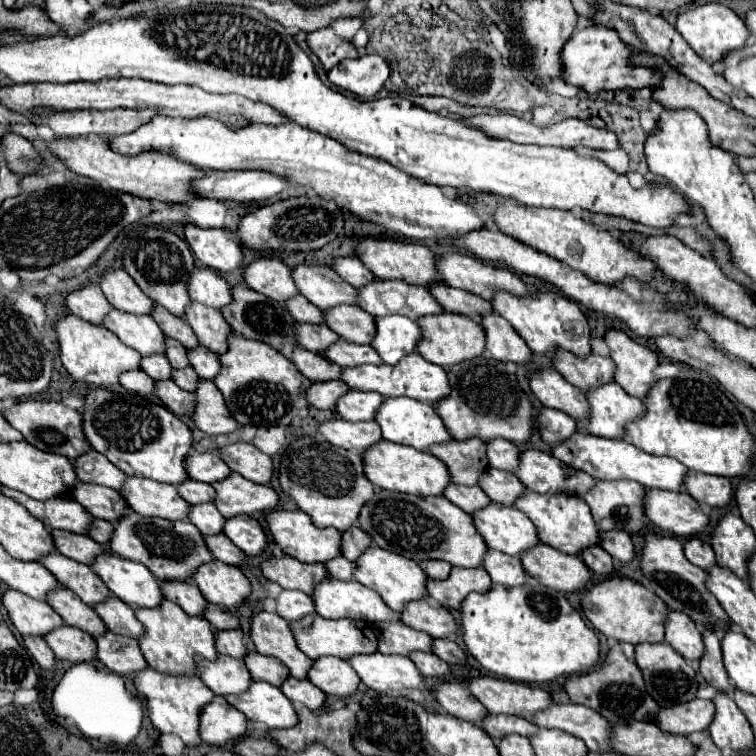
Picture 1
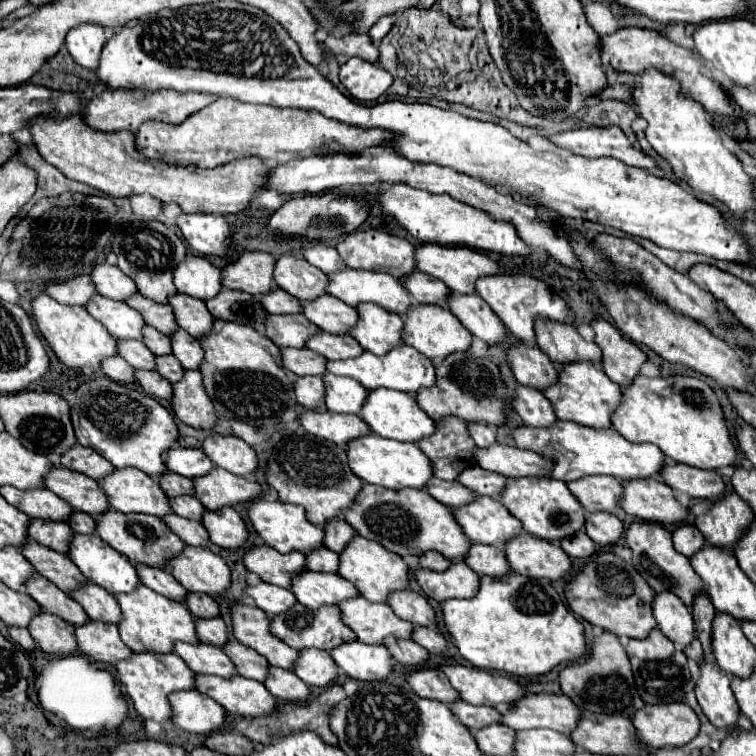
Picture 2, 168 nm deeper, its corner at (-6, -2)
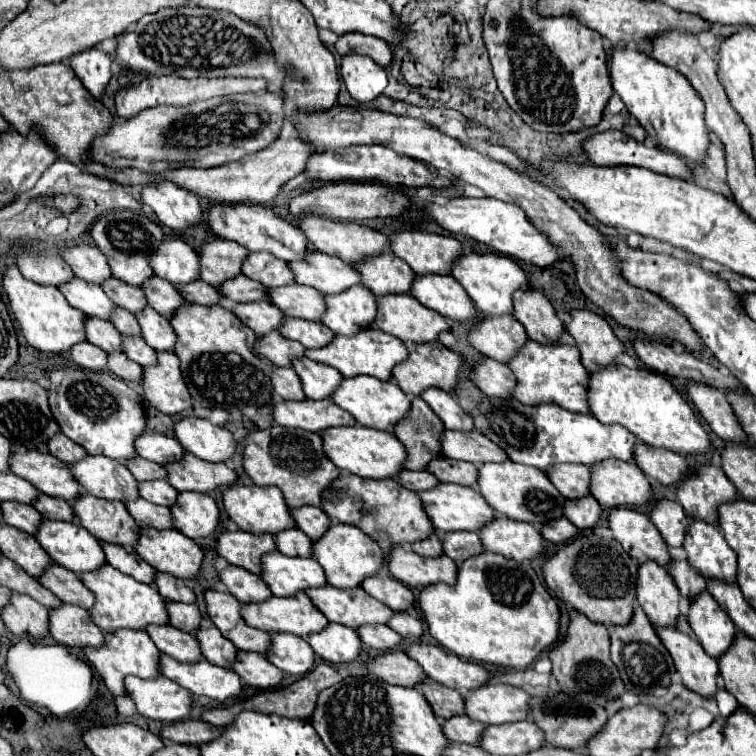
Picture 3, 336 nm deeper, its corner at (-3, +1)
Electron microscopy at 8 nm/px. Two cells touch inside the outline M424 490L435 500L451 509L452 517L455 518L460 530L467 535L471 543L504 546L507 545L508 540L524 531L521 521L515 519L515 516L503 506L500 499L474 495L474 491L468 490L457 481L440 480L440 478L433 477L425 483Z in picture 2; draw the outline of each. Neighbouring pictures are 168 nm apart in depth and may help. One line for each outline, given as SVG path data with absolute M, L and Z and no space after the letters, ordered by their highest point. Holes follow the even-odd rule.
M435 477L425 483L424 490L449 509L463 506L474 498L474 491L468 490L459 482L440 480Z
M474 495L471 502L450 509L460 530L471 543L504 546L524 531L521 521L516 520L498 498Z

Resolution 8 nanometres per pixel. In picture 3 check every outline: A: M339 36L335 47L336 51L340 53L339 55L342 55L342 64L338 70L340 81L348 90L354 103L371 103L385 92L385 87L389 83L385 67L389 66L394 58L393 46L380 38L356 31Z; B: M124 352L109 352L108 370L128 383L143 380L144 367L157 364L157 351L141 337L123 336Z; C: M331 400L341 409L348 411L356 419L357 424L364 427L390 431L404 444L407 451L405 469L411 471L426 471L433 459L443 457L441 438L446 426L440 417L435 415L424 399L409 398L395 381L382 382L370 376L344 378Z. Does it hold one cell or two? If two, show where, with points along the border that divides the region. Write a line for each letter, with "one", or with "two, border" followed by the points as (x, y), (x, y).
A: two, border (342, 56), (350, 52), (365, 54), (384, 68)
B: two, border (122, 352), (135, 360), (143, 368)
C: two, border (411, 398), (408, 414), (395, 425), (392, 429), (393, 431)

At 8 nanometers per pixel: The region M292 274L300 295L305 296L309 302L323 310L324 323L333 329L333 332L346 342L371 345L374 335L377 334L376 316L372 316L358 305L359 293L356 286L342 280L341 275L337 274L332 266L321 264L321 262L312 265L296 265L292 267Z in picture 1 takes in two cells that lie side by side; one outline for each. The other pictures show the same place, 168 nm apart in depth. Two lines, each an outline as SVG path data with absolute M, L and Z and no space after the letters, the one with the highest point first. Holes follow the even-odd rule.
M321 262L312 265L296 265L292 267L292 274L300 295L305 296L321 310L338 305L357 306L359 303L356 286L342 280L341 275L337 274L332 266Z
M338 305L323 312L324 323L346 342L371 345L374 335L377 334L376 316L372 316L359 305Z

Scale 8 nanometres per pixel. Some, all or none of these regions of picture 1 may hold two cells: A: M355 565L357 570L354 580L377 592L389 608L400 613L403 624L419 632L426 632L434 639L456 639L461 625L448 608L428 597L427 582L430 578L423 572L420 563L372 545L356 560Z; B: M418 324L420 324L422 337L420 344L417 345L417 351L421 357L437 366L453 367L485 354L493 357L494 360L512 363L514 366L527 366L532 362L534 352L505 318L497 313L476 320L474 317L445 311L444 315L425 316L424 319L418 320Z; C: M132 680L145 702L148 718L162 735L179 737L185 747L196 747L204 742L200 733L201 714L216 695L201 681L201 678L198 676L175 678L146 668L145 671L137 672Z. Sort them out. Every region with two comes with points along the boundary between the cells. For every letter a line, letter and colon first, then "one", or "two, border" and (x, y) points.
A: two, border (428, 597), (407, 603), (404, 606), (404, 610), (400, 613)
B: two, border (479, 320), (478, 322), (485, 333), (485, 350), (487, 353)
C: one

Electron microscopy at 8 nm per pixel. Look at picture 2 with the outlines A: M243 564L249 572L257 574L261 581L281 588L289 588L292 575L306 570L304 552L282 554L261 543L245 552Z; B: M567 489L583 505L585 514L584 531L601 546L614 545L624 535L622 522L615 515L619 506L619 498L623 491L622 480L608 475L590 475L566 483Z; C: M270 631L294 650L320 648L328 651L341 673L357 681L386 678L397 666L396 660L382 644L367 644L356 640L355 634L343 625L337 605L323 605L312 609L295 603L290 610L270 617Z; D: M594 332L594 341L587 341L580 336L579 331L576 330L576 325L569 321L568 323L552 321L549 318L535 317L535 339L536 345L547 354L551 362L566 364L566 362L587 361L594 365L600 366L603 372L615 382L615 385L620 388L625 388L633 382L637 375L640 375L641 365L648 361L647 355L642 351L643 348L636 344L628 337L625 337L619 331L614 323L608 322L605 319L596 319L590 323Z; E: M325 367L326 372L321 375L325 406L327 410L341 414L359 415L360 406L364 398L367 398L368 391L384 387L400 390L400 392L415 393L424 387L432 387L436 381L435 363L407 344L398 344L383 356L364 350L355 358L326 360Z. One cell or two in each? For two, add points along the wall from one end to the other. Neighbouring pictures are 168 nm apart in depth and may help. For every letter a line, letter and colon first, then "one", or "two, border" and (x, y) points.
A: one
B: two, border (586, 512), (604, 510), (614, 515)
C: two, border (355, 640), (351, 639), (340, 642), (328, 651)
D: two, border (594, 340), (601, 353), (599, 355), (599, 365)
E: two, border (326, 371), (331, 371), (338, 375), (347, 375), (355, 379), (367, 391)

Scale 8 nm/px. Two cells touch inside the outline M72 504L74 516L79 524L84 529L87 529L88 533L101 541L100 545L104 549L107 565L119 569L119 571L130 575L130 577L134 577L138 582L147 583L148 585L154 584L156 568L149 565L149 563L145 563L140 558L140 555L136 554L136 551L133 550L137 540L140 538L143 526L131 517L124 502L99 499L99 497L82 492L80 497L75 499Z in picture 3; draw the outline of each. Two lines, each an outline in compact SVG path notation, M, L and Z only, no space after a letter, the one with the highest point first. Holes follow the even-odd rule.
M82 492L72 504L75 518L88 533L103 543L133 550L143 526L131 517L124 502L99 499Z
M100 543L104 549L107 565L119 569L124 574L134 577L138 582L154 584L156 580L156 568L145 563L135 550L129 551L121 545L113 543Z

